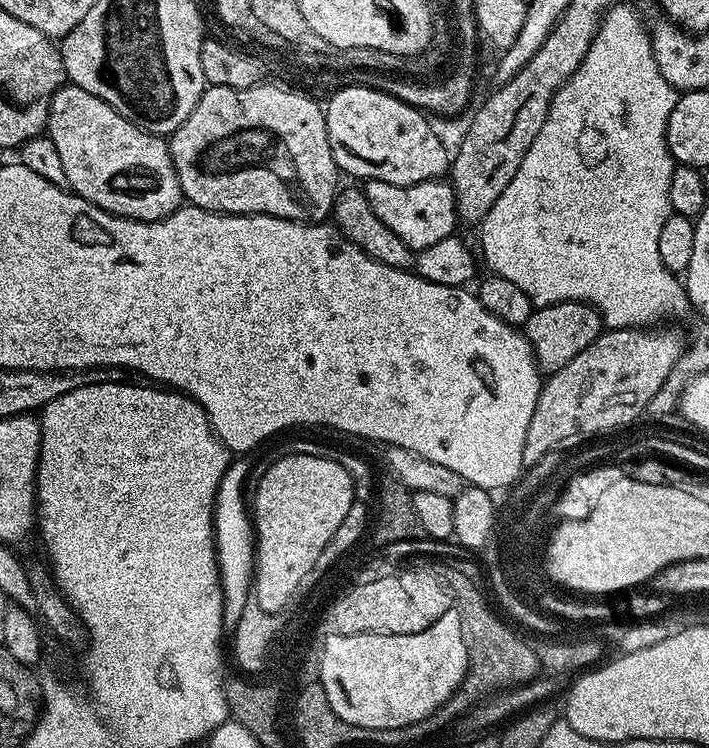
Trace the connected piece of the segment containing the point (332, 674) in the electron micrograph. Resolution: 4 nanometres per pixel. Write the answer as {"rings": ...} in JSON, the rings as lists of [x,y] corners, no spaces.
{"rings":[[[450,610],[446,614],[442,614],[442,618],[438,618],[438,622],[434,622],[418,634],[370,634],[369,632],[363,632],[362,634],[350,634],[349,636],[330,635],[318,652],[318,663],[318,683],[326,690],[326,698],[334,710],[334,714],[338,714],[338,718],[342,718],[348,724],[362,726],[363,728],[405,728],[411,724],[417,724],[419,720],[424,720],[427,716],[433,716],[456,693],[460,683],[464,680],[464,675],[468,673],[468,644],[462,634],[462,622],[460,621],[459,612]]]}

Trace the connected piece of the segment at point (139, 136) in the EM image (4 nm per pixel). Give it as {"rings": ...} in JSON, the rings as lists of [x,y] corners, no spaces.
{"rings":[[[65,83],[52,96],[46,134],[62,157],[67,187],[110,214],[131,220],[165,220],[185,203],[169,141],[134,126],[77,84]]]}

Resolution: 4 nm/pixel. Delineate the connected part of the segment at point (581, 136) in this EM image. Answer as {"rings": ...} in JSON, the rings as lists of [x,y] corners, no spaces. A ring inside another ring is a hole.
{"rings":[[[628,2],[614,6],[605,14],[598,34],[586,50],[586,58],[582,66],[554,94],[550,102],[550,110],[546,114],[546,122],[542,122],[542,130],[538,130],[538,138],[530,142],[530,150],[526,150],[526,158],[522,158],[522,166],[518,166],[518,174],[510,178],[510,186],[502,190],[498,202],[490,206],[486,218],[478,226],[480,232],[480,248],[484,251],[484,260],[495,275],[506,278],[506,282],[514,282],[522,294],[530,298],[536,308],[545,308],[558,302],[576,300],[580,304],[590,304],[600,314],[605,329],[614,328],[646,328],[659,325],[667,316],[684,316],[690,312],[688,293],[681,277],[677,273],[666,270],[662,266],[662,257],[658,254],[658,233],[666,218],[674,215],[670,206],[670,178],[674,161],[666,142],[666,126],[670,118],[670,110],[676,105],[677,91],[666,78],[662,78],[662,70],[658,70],[658,62],[654,62],[652,49],[652,33],[649,25],[644,25],[636,8]]]}

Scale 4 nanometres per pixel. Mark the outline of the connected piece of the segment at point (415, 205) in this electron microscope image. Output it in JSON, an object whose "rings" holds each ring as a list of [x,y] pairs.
{"rings":[[[443,179],[427,180],[421,184],[410,186],[394,186],[390,182],[369,180],[363,185],[366,198],[370,202],[370,210],[406,242],[414,250],[434,246],[434,242],[442,242],[442,238],[453,235],[457,231],[456,195],[451,183]]]}

